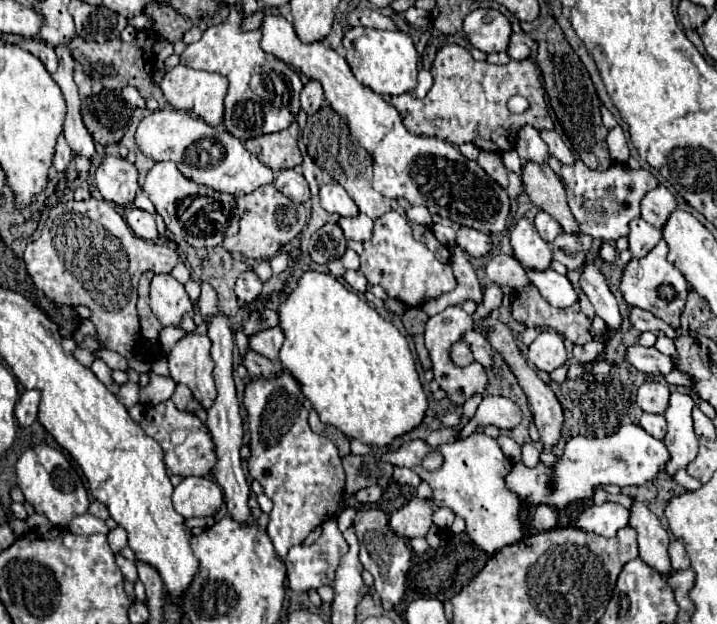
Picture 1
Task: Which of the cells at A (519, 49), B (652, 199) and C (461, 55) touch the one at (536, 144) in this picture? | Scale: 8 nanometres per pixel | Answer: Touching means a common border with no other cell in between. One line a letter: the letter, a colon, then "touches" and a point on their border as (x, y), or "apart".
A: apart
B: apart
C: touches (521, 128)

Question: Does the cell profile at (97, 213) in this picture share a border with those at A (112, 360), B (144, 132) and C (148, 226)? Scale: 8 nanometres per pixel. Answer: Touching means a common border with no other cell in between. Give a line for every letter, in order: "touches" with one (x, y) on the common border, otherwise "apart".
A: touches (118, 353)
B: apart
C: touches (134, 231)

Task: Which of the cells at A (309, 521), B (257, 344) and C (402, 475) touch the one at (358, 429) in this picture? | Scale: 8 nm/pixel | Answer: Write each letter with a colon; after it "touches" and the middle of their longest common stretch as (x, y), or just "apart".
A: touches (299, 385)
B: touches (282, 342)
C: apart

